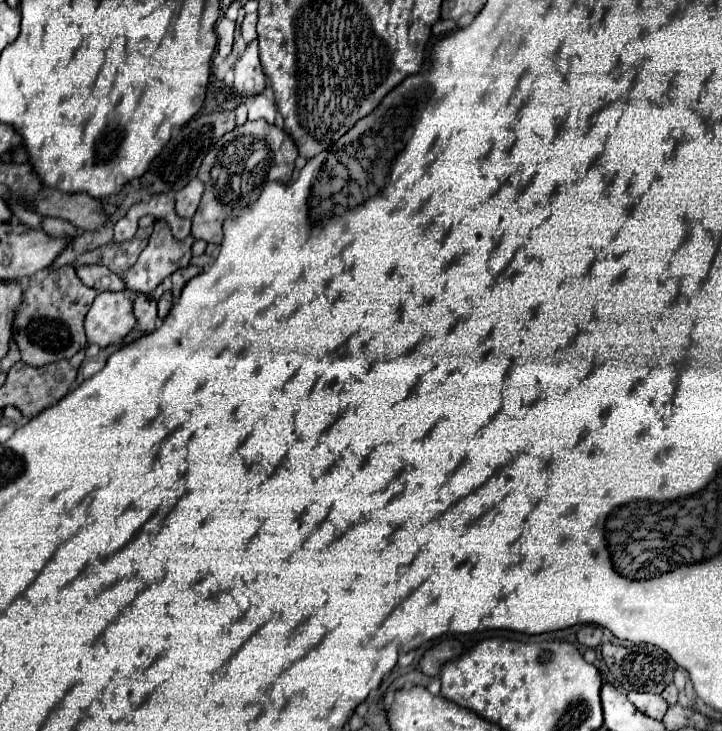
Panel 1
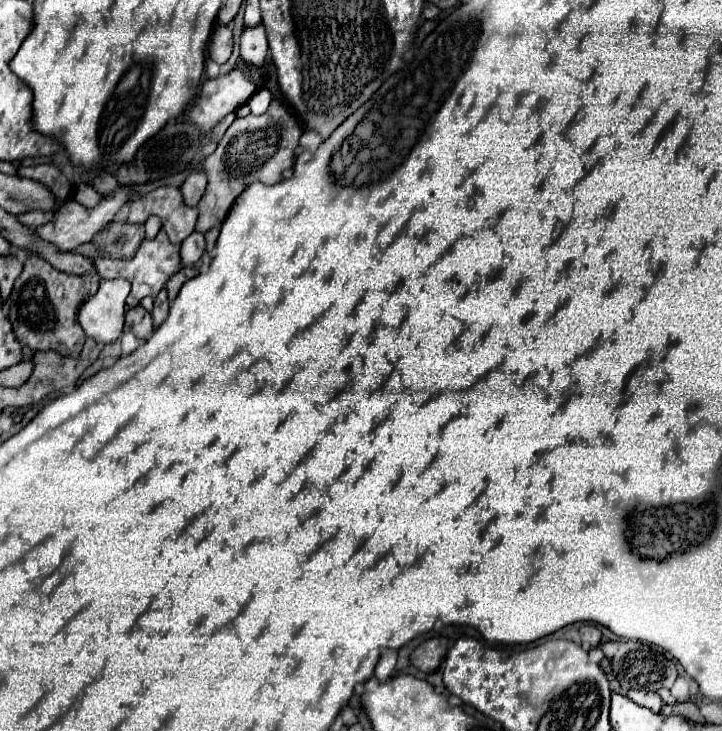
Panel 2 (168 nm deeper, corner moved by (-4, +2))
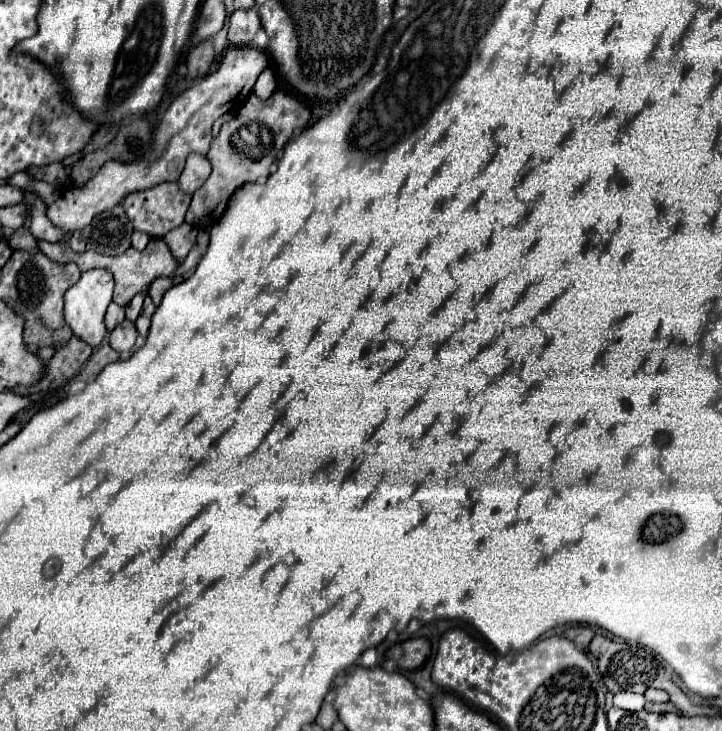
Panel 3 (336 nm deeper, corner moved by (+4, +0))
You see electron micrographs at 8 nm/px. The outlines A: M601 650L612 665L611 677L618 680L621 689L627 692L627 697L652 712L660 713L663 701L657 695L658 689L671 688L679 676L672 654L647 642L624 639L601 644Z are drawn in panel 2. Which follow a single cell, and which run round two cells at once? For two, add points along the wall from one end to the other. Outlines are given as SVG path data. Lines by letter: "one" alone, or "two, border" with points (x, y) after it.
A: two, border (627, 692), (632, 688), (656, 692)

